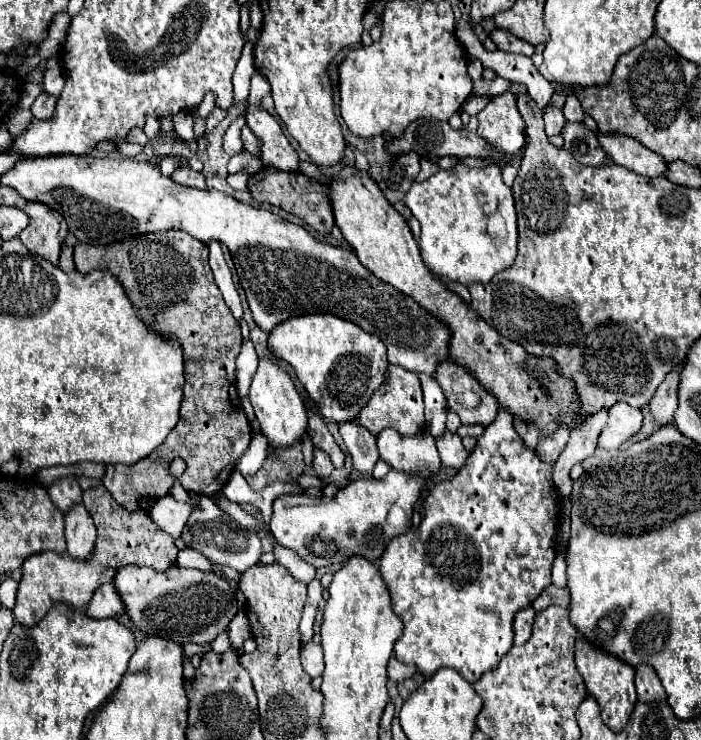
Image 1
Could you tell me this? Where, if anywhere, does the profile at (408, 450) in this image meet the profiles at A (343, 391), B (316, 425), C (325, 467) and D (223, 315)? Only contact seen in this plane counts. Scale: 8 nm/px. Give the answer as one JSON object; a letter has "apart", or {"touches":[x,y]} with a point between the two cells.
{"A":"apart","B":"apart","C":"apart","D":"apart"}

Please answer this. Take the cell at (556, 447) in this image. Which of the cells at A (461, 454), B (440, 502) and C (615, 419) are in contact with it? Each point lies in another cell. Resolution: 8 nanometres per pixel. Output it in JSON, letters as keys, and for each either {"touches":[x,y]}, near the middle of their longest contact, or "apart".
{"A":"apart","B":{"touches":[542,458]},"C":"apart"}

